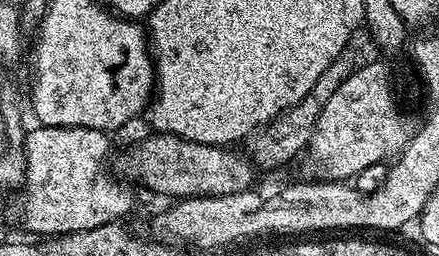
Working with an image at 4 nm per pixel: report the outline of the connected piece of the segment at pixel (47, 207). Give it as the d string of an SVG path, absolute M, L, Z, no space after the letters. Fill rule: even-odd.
M33 126L24 136L26 173L20 199L20 223L36 237L59 237L73 235L76 231L98 229L107 223L123 220L123 215L132 207L133 188L119 178L112 179L108 172L108 154L112 143L107 134L98 129L85 127L42 127Z

